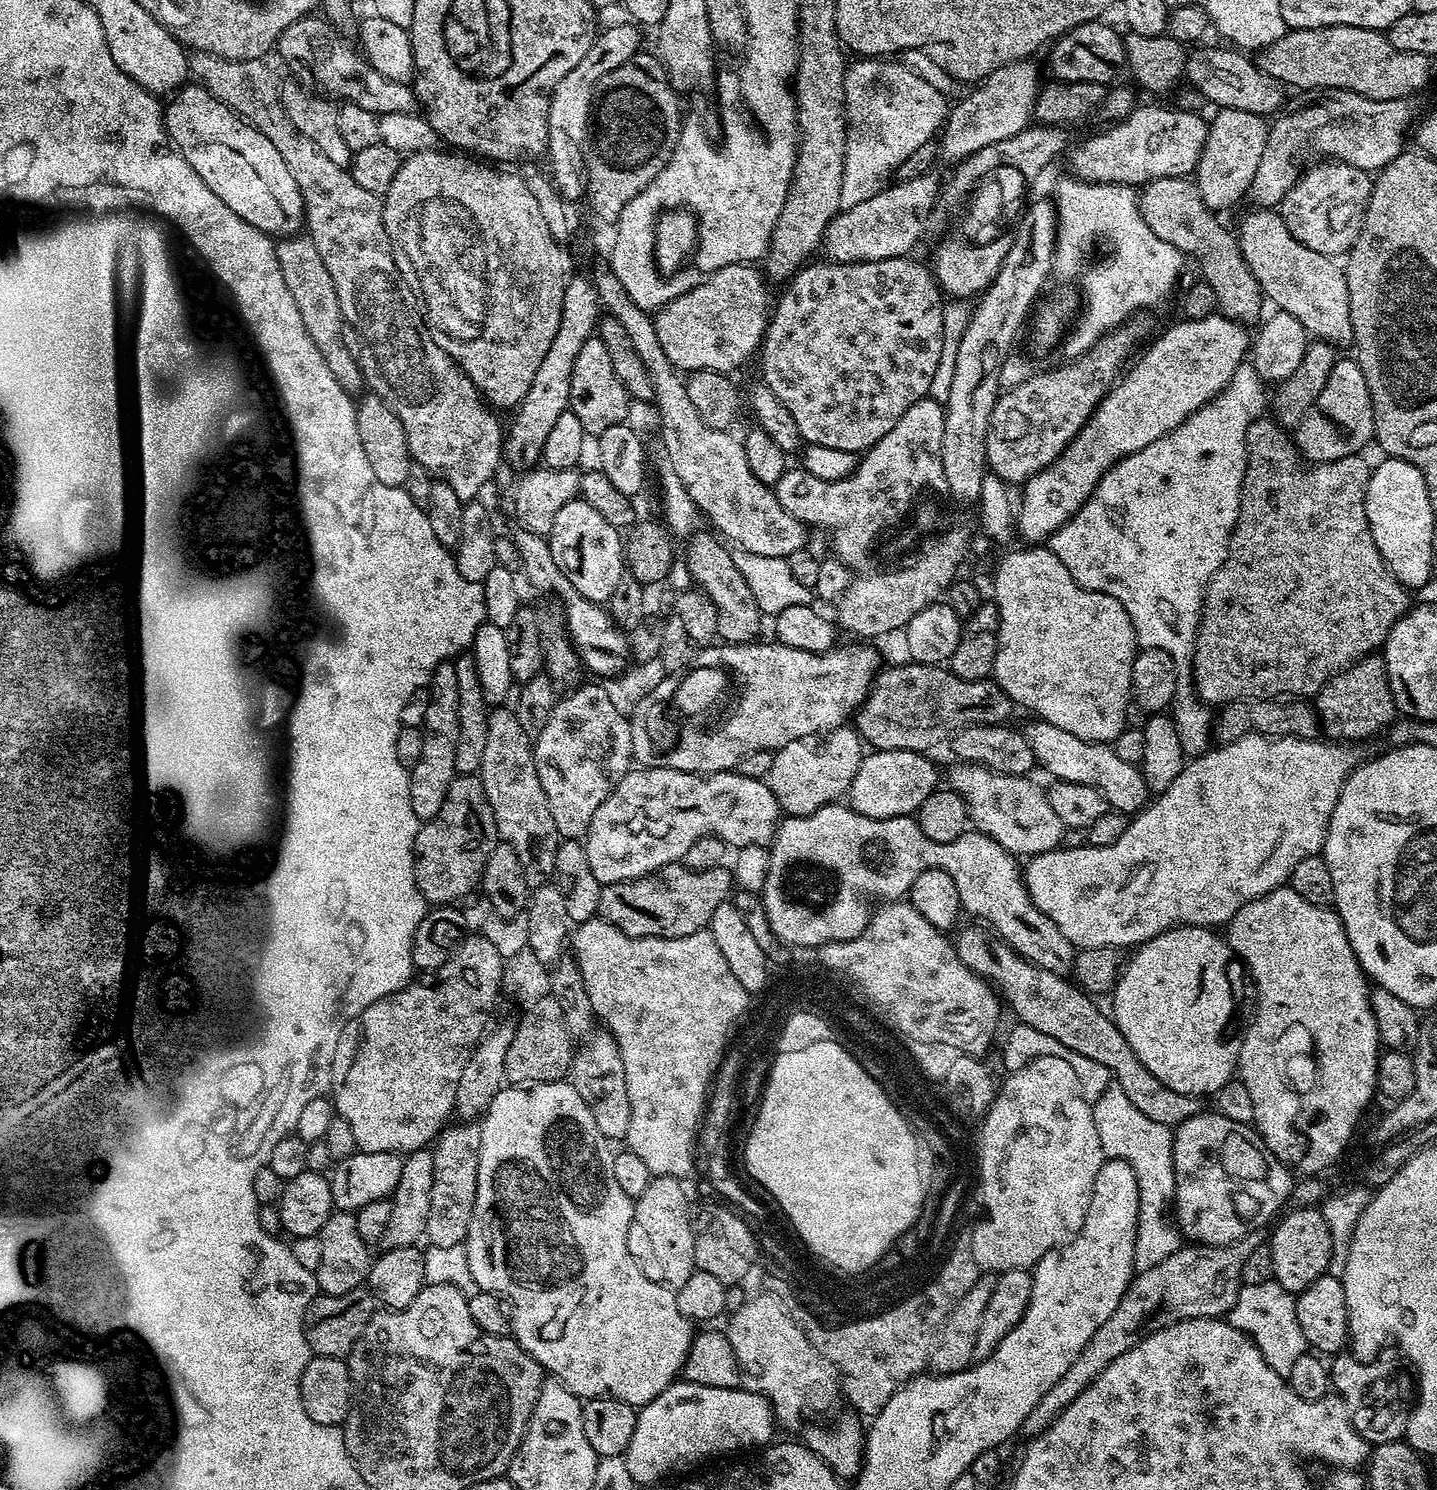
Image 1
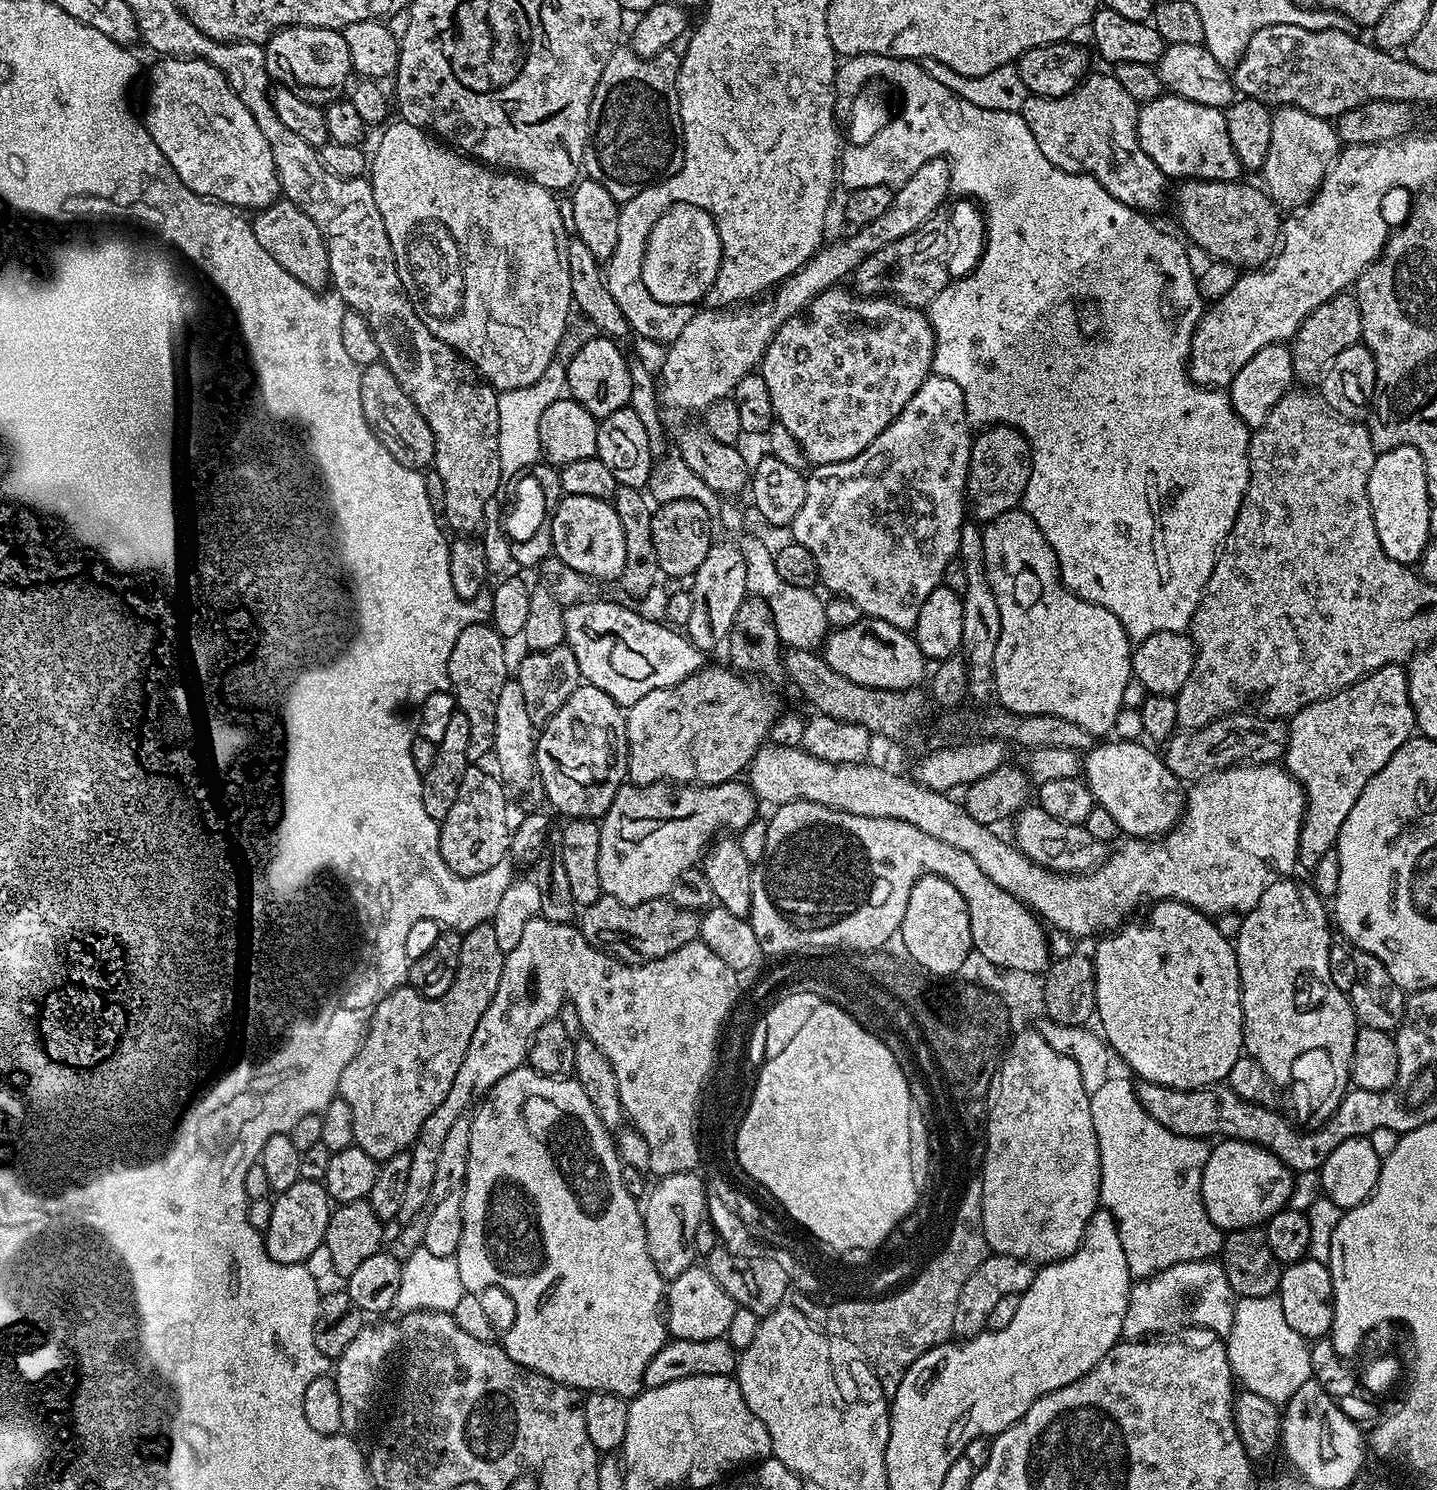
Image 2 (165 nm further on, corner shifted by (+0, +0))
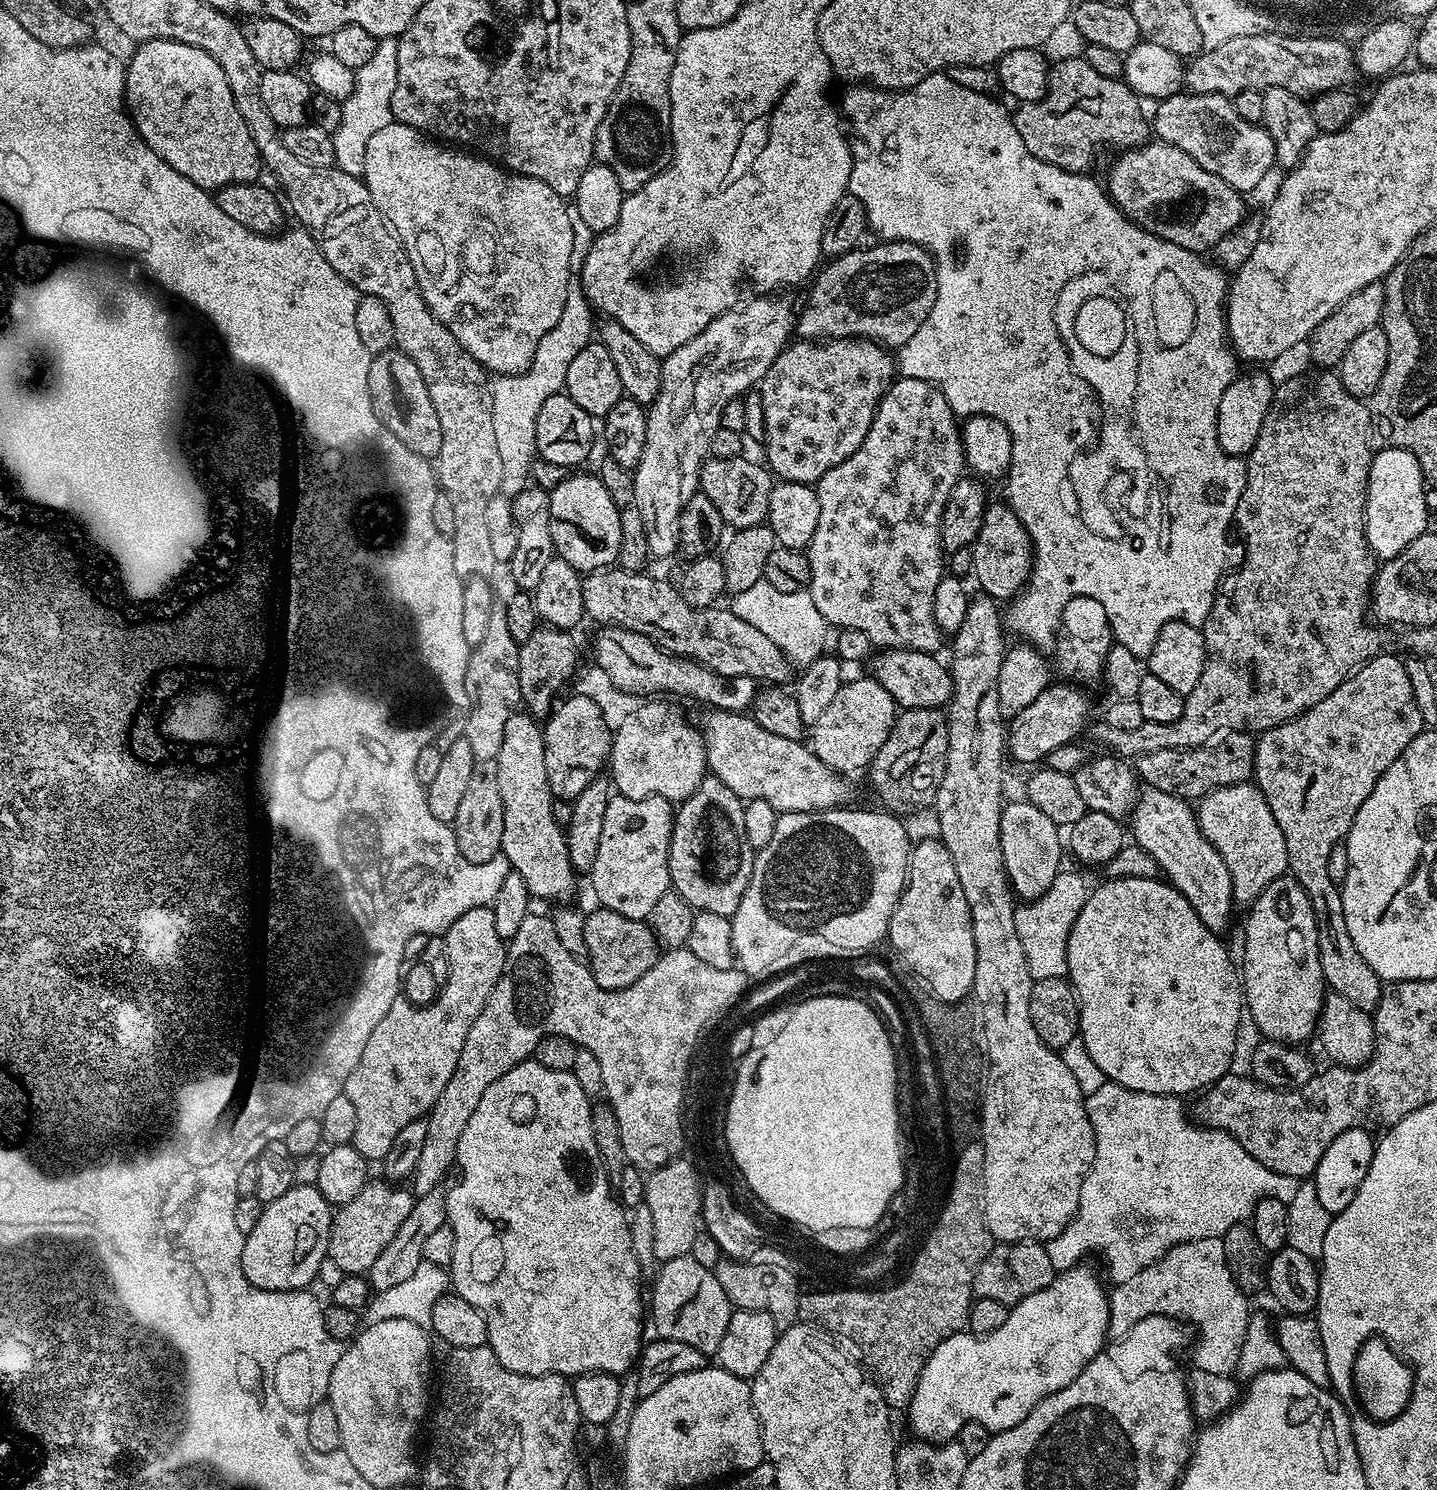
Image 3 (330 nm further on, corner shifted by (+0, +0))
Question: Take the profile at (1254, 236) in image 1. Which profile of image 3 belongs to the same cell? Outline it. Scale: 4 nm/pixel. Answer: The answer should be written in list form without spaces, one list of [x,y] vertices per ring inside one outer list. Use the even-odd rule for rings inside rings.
[[[1156,138],[1117,156],[1120,157],[1108,172],[1106,192],[1128,219],[1150,234],[1204,254],[1216,245],[1218,238],[1230,234],[1244,221],[1245,197],[1217,174],[1204,170],[1178,146]]]

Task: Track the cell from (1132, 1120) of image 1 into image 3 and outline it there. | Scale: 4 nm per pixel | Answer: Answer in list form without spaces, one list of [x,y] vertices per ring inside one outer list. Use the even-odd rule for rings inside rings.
[[[1105,1082],[1102,1086],[1098,1086],[1098,1090],[1094,1090],[1094,1094],[1086,1097],[1084,1105],[1094,1130],[1096,1153],[1094,1154],[1092,1168],[1082,1182],[1082,1194],[1078,1198],[1076,1216],[1072,1219],[1071,1224],[1066,1226],[1066,1230],[1062,1230],[1062,1234],[1058,1234],[1053,1240],[1047,1241],[1046,1247],[1050,1254],[1050,1262],[1053,1269],[1063,1270],[1074,1267],[1083,1257],[1080,1255],[1093,1248],[1094,1251],[1100,1252],[1101,1258],[1104,1259],[1104,1264],[1108,1267],[1108,1276],[1112,1279],[1111,1283],[1118,1285],[1126,1282],[1126,1278],[1134,1278],[1134,1274],[1138,1274],[1138,1270],[1146,1270],[1146,1266],[1158,1262],[1158,1258],[1162,1258],[1174,1246],[1185,1244],[1198,1238],[1223,1238],[1226,1230],[1230,1230],[1230,1226],[1247,1221],[1251,1217],[1252,1210],[1259,1200],[1265,1200],[1268,1196],[1273,1196],[1281,1200],[1283,1204],[1288,1205],[1290,1198],[1294,1198],[1294,1194],[1298,1194],[1301,1181],[1297,1177],[1283,1176],[1277,1172],[1270,1171],[1266,1166],[1262,1166],[1262,1162],[1258,1162],[1258,1158],[1246,1154],[1246,1150],[1242,1150],[1242,1146],[1230,1134],[1226,1134],[1217,1128],[1205,1128],[1193,1122],[1186,1111],[1186,1104],[1184,1103],[1185,1101],[1179,1096],[1146,1094],[1145,1092],[1130,1090],[1126,1086],[1111,1082]]]

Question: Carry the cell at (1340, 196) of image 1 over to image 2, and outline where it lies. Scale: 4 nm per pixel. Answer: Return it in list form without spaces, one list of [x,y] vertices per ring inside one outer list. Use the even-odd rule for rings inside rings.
[[[1277,107],[1270,122],[1270,150],[1266,150],[1266,162],[1262,169],[1263,187],[1272,198],[1272,203],[1284,210],[1299,210],[1315,196],[1324,180],[1324,175],[1332,167],[1342,145],[1336,137],[1336,130],[1331,119],[1315,116],[1301,108]]]

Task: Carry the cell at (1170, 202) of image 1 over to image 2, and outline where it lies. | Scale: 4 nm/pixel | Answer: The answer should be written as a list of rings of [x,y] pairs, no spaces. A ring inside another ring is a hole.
[[[1089,74],[1084,81],[1070,94],[1061,96],[1033,96],[1029,95],[1025,102],[1022,115],[1026,126],[1030,126],[1030,134],[1034,134],[1034,142],[1038,142],[1038,150],[1054,166],[1058,166],[1067,172],[1079,172],[1087,174],[1098,181],[1118,202],[1135,208],[1136,211],[1145,214],[1153,214],[1164,204],[1164,195],[1169,195],[1170,180],[1164,176],[1162,170],[1154,164],[1146,151],[1139,144],[1139,136],[1136,133],[1140,109],[1122,90],[1122,85],[1116,80],[1115,75],[1095,76]]]

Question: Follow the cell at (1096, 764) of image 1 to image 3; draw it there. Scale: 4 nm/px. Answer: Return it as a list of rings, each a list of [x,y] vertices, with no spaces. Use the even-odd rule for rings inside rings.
[[[1145,787],[1130,813],[1131,820],[1130,836],[1134,843],[1154,858],[1167,883],[1177,888],[1186,902],[1194,906],[1198,918],[1202,918],[1208,929],[1224,934],[1234,909],[1231,874],[1222,854],[1202,834],[1196,821],[1196,808],[1175,792]]]

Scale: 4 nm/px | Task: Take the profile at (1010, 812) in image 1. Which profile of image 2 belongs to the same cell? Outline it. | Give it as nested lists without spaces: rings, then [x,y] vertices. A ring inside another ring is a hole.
[[[1027,806],[1021,809],[1015,817],[1016,837],[1014,843],[1025,856],[1031,858],[1043,868],[1051,872],[1066,872],[1083,874],[1092,871],[1097,864],[1104,863],[1110,855],[1109,845],[1098,842],[1098,838],[1090,835],[1082,824],[1067,824],[1058,822],[1058,818],[1050,818],[1046,810],[1039,806]]]

